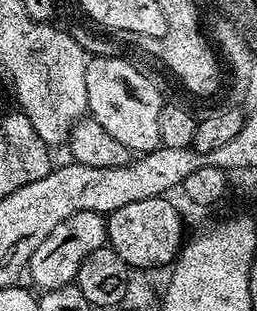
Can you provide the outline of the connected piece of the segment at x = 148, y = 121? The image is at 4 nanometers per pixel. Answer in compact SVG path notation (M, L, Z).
M94 57L86 62L84 83L88 87L89 116L116 143L124 143L131 154L151 153L162 144L160 139L160 111L164 104L158 85L150 77L145 77L136 66L122 57Z

